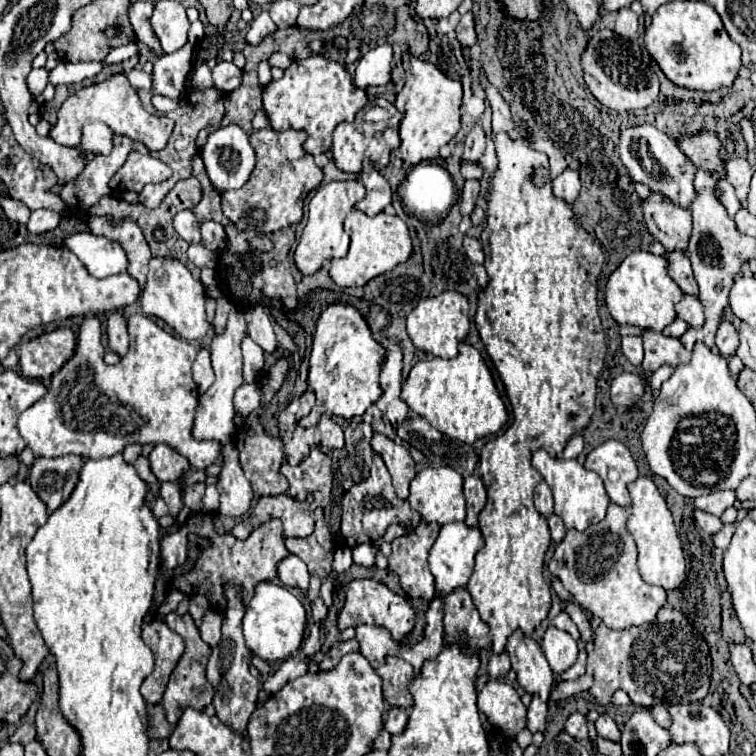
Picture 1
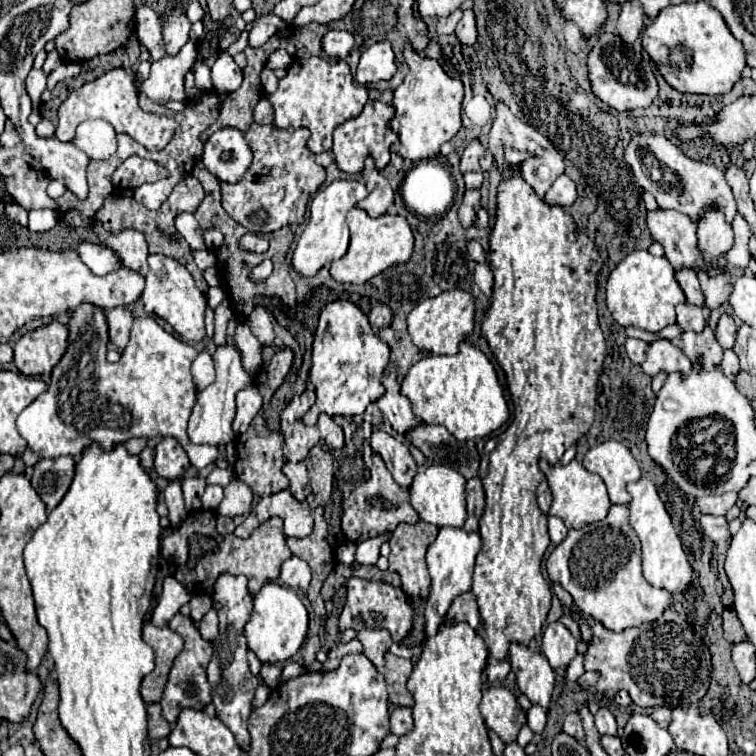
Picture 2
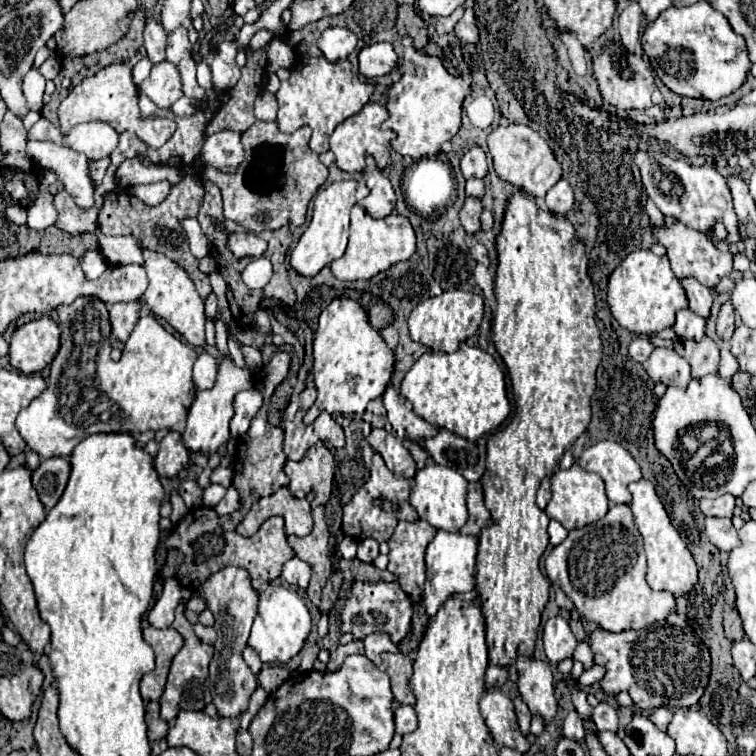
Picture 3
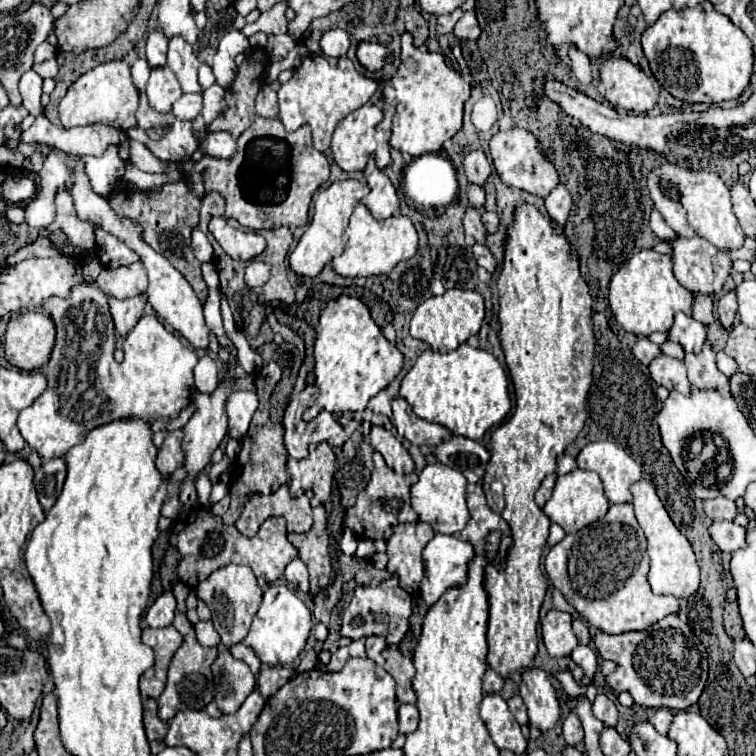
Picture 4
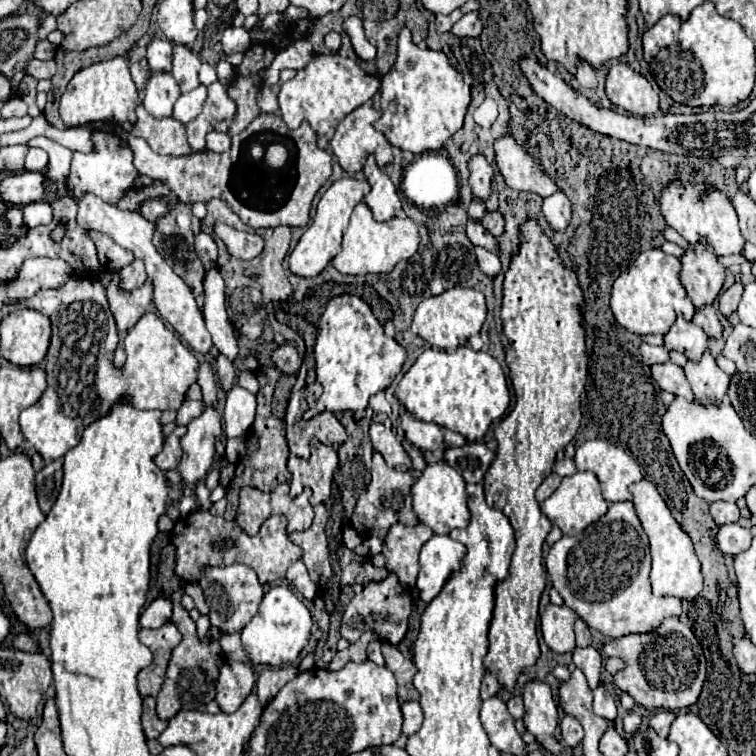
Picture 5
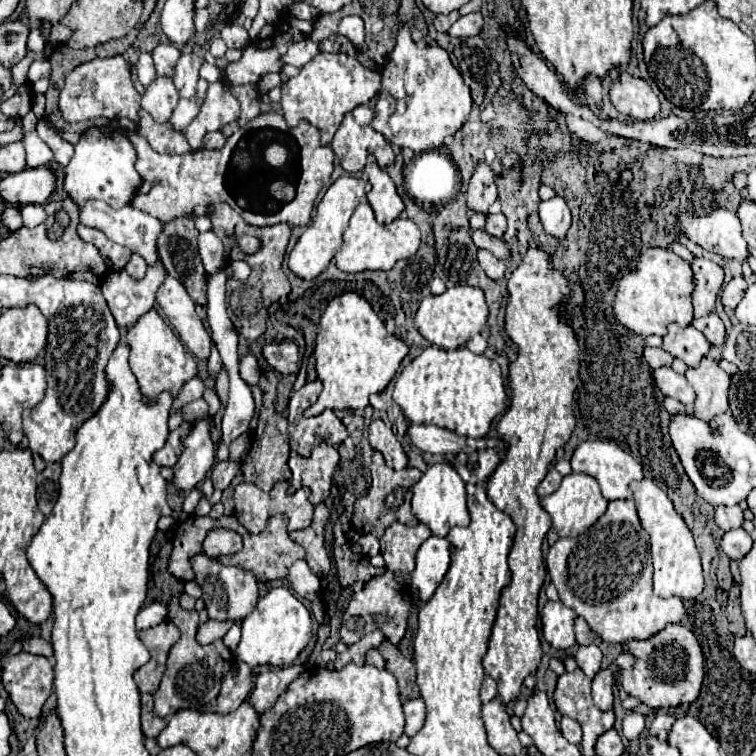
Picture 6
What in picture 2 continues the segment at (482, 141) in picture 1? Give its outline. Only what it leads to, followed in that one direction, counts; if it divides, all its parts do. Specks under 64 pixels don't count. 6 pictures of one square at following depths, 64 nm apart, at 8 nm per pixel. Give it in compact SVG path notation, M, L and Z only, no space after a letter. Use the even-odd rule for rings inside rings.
M472 140L472 142L466 146L464 154L462 154L460 170L462 170L462 172L468 172L468 170L480 170L478 160L480 160L482 154L484 154L484 146L480 144L480 140Z

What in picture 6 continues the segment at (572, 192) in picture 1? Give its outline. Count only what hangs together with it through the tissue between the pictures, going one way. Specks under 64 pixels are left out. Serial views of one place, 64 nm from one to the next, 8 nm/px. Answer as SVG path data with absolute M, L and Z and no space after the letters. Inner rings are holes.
M554 196L546 202L540 202L540 222L546 230L546 234L564 238L568 228L570 228L570 208L562 196Z

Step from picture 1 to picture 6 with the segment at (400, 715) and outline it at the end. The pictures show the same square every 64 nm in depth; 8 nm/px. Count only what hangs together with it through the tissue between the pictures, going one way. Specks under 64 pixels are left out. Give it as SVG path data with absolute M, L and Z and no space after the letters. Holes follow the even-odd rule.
M416 698L416 700L406 700L404 702L404 716L406 716L406 728L404 728L404 734L406 736L414 736L422 724L424 724L424 702L422 698Z

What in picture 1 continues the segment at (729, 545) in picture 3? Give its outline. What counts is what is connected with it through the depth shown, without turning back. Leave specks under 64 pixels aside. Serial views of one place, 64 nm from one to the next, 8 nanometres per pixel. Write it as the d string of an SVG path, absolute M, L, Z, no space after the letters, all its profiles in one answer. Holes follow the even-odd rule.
M698 508L692 510L692 518L694 518L694 522L696 522L704 532L708 532L708 534L716 534L716 532L722 528L720 518L716 518L716 516L708 514L708 512L700 512Z

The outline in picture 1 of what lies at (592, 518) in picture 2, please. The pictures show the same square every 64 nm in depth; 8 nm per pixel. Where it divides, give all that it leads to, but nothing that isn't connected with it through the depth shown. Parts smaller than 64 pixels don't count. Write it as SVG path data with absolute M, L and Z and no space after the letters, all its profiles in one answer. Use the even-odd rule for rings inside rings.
M536 450L532 456L532 466L542 474L546 484L552 488L554 494L554 512L564 520L566 528L574 530L586 530L590 524L600 522L608 508L608 494L604 490L604 484L596 472L588 472L582 464L576 460L564 460L560 456L552 458L546 450Z

